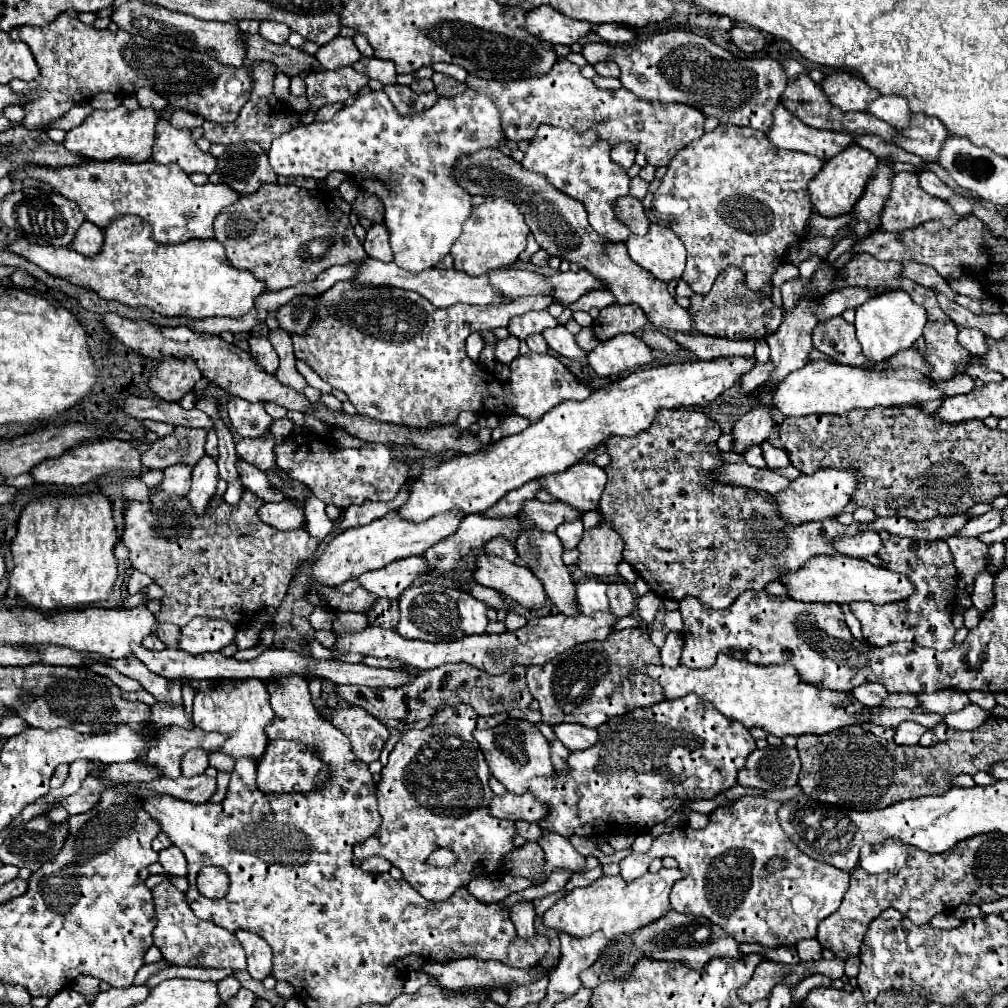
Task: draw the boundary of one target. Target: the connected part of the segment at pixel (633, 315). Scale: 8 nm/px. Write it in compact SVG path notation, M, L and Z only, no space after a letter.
M612 304L600 310L600 316L592 322L592 330L598 340L610 340L616 334L640 334L648 324L642 308L636 304Z

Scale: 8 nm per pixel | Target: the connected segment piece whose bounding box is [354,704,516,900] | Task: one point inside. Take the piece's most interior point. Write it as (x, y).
(434, 793)

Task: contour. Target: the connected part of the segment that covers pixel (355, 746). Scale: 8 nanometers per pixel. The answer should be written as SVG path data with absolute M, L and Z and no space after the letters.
M326 708L324 718L332 722L336 728L340 728L352 742L352 750L362 762L374 762L380 756L380 750L384 742L388 740L388 728L364 712L362 708Z

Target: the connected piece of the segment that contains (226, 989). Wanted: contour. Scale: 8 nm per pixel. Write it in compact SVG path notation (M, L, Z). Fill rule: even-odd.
M228 976L218 982L218 994L220 994L222 1002L228 1002L238 990L240 990L240 982L234 976Z

